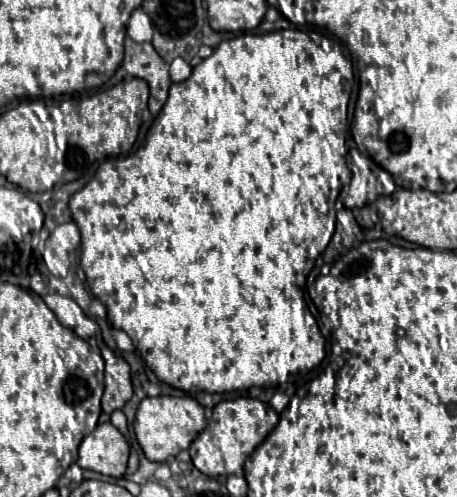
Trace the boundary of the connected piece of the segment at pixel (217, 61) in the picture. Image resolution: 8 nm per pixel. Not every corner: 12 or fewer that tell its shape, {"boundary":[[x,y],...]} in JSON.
{"boundary":[[222,41],[70,197],[171,388],[301,386],[340,45]]}

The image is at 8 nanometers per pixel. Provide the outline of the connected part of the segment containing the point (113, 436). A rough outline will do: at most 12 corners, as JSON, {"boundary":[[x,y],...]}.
{"boundary":[[112,423],[86,435],[78,465],[116,479],[130,445]]}

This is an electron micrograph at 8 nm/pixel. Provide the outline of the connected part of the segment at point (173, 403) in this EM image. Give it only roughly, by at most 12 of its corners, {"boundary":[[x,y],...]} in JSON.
{"boundary":[[144,397],[134,433],[150,461],[206,427],[194,397]]}

